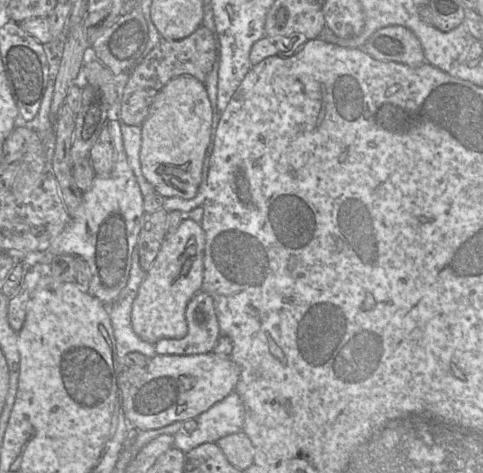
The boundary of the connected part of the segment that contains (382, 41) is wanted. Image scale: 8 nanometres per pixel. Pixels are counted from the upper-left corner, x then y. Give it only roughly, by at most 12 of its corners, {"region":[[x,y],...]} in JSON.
{"region":[[401,25],[375,31],[361,47],[370,56],[418,67],[415,34]]}

